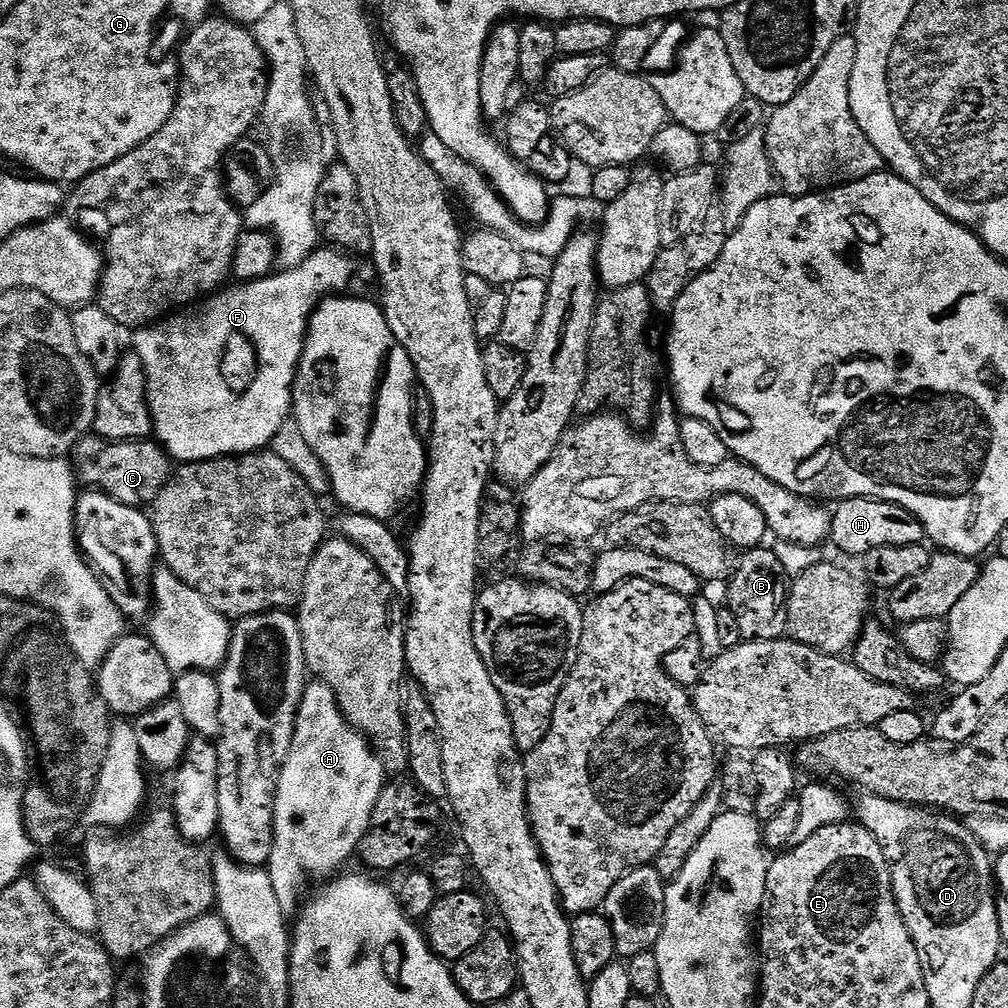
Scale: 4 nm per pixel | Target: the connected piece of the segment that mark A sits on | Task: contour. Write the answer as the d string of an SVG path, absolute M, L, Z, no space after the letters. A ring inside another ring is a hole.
M323 682L309 683L308 687L304 690L304 697L302 698L300 709L296 715L294 738L292 739L290 750L288 751L288 757L284 759L284 764L280 768L280 777L276 783L276 797L274 798L274 846L270 850L270 858L266 865L266 871L268 877L272 879L274 890L281 901L289 902L288 900L294 899L296 891L298 891L307 880L312 880L315 876L328 878L333 874L339 873L341 869L343 869L340 867L342 867L351 856L353 859L353 857L357 855L362 838L368 832L370 818L374 814L374 806L378 802L381 792L383 792L386 787L386 781L384 781L384 764L375 754L377 755L373 745L369 743L357 729L348 723L348 720L344 717L344 713L340 711L340 706L336 702L336 693Z

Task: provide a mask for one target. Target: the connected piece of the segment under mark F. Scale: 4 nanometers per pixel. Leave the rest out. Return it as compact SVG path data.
M324 246L302 261L299 267L280 270L280 273L277 271L258 280L237 283L235 285L237 288L225 287L167 318L161 318L145 327L135 329L130 344L131 347L136 347L133 348L135 355L140 356L144 363L144 373L148 379L148 409L152 411L152 431L155 439L173 461L217 460L219 456L239 456L246 452L258 452L271 445L274 434L278 434L278 430L289 419L292 411L292 384L296 380L296 365L299 364L300 354L304 351L304 337L308 331L310 313L321 300L333 294L343 293L347 289L344 287L352 280L351 258L353 259L351 255L335 247Z

